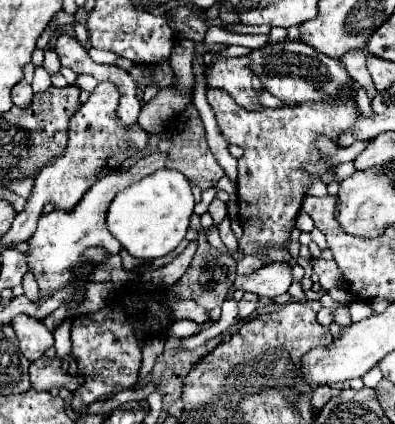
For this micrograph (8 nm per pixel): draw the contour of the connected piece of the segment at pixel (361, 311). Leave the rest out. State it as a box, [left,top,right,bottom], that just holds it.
[348,302,374,322]

